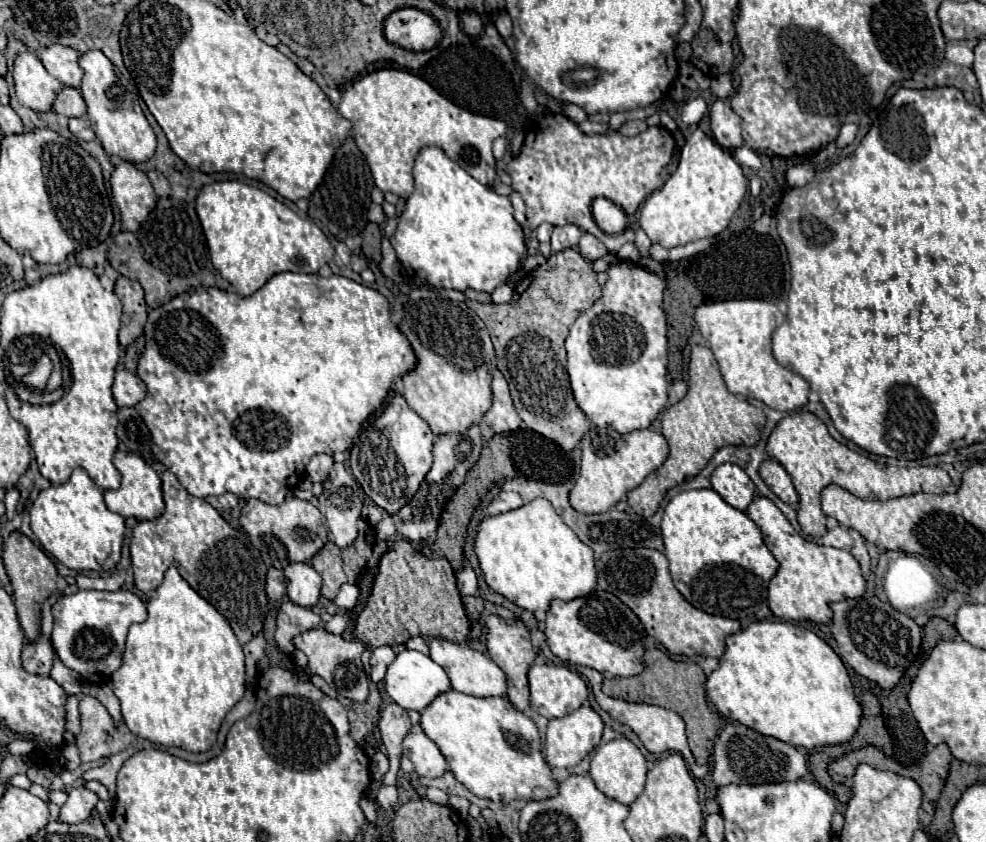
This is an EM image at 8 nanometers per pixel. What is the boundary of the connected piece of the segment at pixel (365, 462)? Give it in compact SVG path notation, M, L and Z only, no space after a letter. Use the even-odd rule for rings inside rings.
M393 394L379 418L371 418L363 424L351 448L351 470L365 494L381 506L385 512L395 514L411 502L419 490L425 474L431 468L433 432L425 420L415 414L401 394Z

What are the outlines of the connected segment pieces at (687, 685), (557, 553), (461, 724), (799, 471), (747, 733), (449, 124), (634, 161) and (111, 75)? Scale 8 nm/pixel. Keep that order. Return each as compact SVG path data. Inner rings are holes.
M653 648L643 654L643 672L631 678L607 678L603 680L601 690L611 696L625 702L641 702L641 704L657 704L661 708L677 712L683 722L687 724L687 738L689 748L695 756L697 764L705 764L707 758L713 752L713 742L719 734L719 728L723 726L723 718L713 712L705 698L705 672L697 662L675 662L661 650ZM691 714L691 718L689 718Z
M535 498L517 510L487 516L479 522L473 540L485 582L491 590L543 620L551 600L573 600L595 590L597 572L593 550L561 520L545 498Z
M447 690L439 694L421 712L419 724L423 732L437 744L437 748L445 756L453 776L475 796L503 804L509 804L511 800L543 800L555 796L557 782L551 778L551 768L545 764L541 756L541 740L537 726L533 724L531 718L519 712L505 696L477 698L477 696L461 694L457 690Z
M807 410L789 414L777 422L777 426L773 428L767 440L767 454L775 458L791 476L793 486L799 494L799 504L797 504L799 526L807 536L815 536L815 538L827 532L825 514L821 512L819 506L819 494L829 484L837 484L863 500L871 500L871 498L889 500L897 496L917 494L917 492L941 494L951 486L949 474L937 466L891 466L875 462L855 450L849 450L847 446L833 440L827 432L827 426Z
M739 722L727 724L715 742L715 752L713 752L713 782L715 782L715 786L799 780L805 774L807 774L807 760L797 748L793 748L777 738L763 736Z
M385 68L371 72L357 80L351 88L347 88L341 96L341 102L337 106L339 114L353 122L353 138L357 148L365 154L371 176L375 180L375 186L381 192L391 192L401 198L407 198L413 192L413 160L419 154L423 146L439 146L447 152L451 160L455 160L461 168L465 168L475 180L481 184L491 184L495 180L495 158L491 154L491 144L495 138L507 134L507 124L497 118L489 116L475 116L471 112L465 112L463 108L455 106L447 98L443 98L437 90L433 90L431 84L427 84L423 78L407 72L407 70L395 70Z
M547 114L543 120L539 120L525 136L521 154L515 156L509 166L507 166L507 174L511 176L511 188L515 192L521 194L525 206L527 206L527 222L531 228L537 228L541 222L549 222L553 226L565 226L565 224L575 224L579 228L583 228L585 232L591 232L595 238L599 238L607 250L611 254L617 254L621 250L621 246L625 242L633 242L635 240L635 232L631 228L627 228L625 232L619 234L605 234L593 220L591 216L591 202L597 196L609 198L611 202L615 202L627 216L633 216L639 208L639 204L661 186L661 170L663 166L669 164L671 156L673 156L673 148L675 148L675 140L669 138L669 130L663 126L655 126L655 128L647 128L647 132L635 136L635 138L627 138L621 132L609 130L605 134L595 134L589 136L585 132L579 130L579 126L569 120L565 114Z
M87 50L79 58L79 66L85 76L81 80L81 94L87 104L87 116L95 136L103 142L107 154L115 154L127 162L145 162L155 152L155 134L149 126L141 106L137 86L113 66L113 62L101 50Z

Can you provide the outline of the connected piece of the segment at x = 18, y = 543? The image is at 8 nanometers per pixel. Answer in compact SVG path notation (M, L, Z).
M21 532L9 534L9 538L5 540L5 548L3 548L1 558L5 564L7 576L11 580L11 586L13 586L13 600L15 600L15 608L19 614L19 622L25 630L25 638L35 640L35 636L39 632L39 624L41 624L41 604L57 588L57 568L51 562L51 558Z

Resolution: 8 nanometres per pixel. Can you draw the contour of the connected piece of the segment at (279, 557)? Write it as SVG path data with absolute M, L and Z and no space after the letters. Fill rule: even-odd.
M297 496L285 498L277 506L269 506L261 500L247 500L241 508L239 522L249 534L253 546L259 550L261 560L267 566L275 568L283 568L285 562L289 564L295 560L309 562L313 554L327 542L327 530L321 522L321 512L311 502L301 500Z

